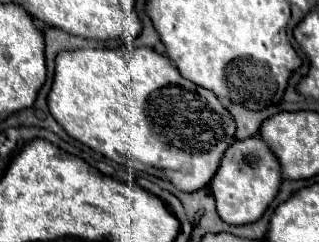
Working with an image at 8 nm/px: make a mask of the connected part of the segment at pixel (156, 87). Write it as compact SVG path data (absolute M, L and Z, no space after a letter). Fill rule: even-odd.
M149 47L61 51L55 59L55 79L47 103L55 121L73 139L121 165L169 181L179 191L193 193L207 187L223 153L235 141L235 121L221 101L211 91L183 79L169 57Z

